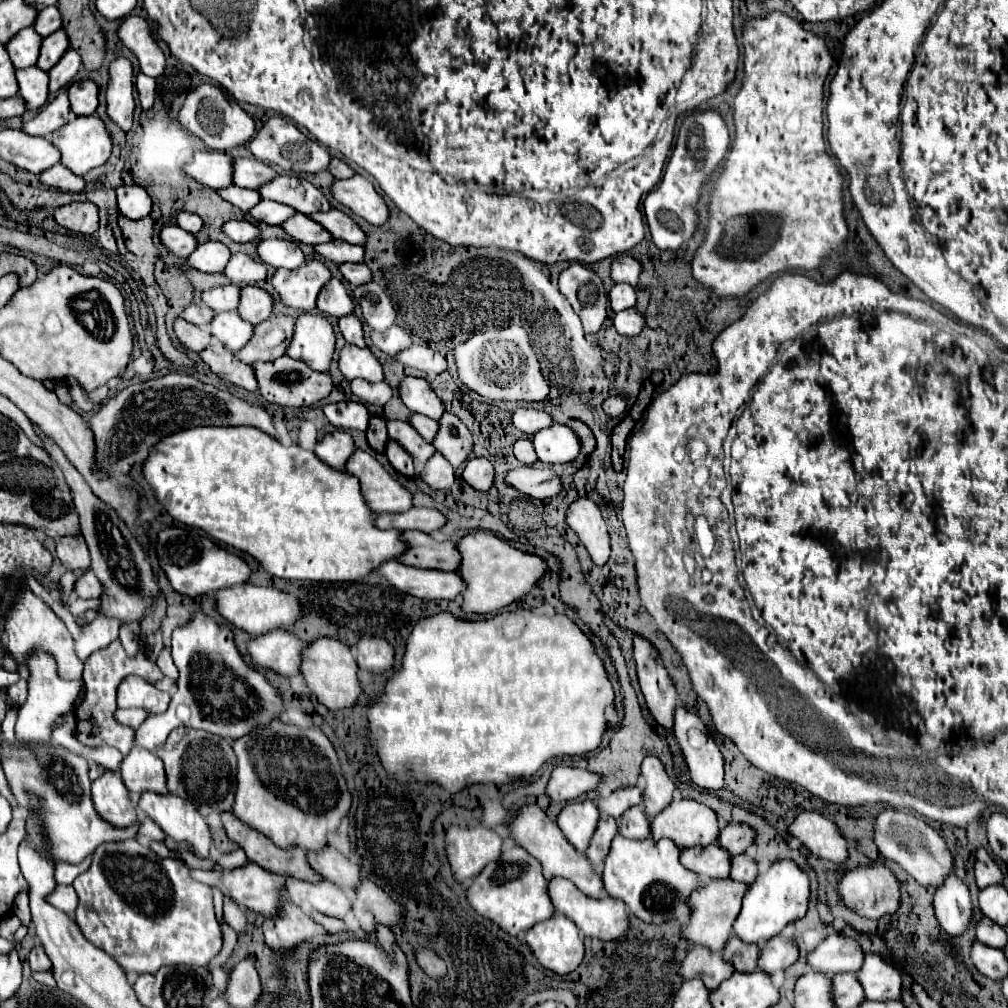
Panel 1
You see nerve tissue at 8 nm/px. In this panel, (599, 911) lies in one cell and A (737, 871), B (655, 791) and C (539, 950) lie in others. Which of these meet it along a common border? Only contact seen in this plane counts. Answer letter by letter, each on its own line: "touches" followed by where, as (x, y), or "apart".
A: apart
B: apart
C: touches (573, 922)

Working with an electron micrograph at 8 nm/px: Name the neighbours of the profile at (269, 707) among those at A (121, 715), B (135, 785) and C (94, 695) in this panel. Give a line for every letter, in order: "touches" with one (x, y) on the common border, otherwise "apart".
A: touches (143, 721)
B: touches (145, 748)
C: touches (134, 735)

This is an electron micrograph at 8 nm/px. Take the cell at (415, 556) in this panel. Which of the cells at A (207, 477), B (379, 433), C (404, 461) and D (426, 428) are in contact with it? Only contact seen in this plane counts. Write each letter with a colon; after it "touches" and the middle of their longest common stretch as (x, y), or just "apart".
A: touches (407, 542)
B: apart
C: apart
D: apart

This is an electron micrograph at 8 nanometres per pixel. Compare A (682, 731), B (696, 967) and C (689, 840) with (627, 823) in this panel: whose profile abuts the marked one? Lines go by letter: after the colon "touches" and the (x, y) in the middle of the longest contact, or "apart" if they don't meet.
A: apart
B: apart
C: touches (650, 827)

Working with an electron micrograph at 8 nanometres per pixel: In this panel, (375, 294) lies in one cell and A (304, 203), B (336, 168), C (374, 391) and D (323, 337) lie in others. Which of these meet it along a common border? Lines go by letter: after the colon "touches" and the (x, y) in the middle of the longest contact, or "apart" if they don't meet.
A: apart
B: apart
C: apart
D: apart

